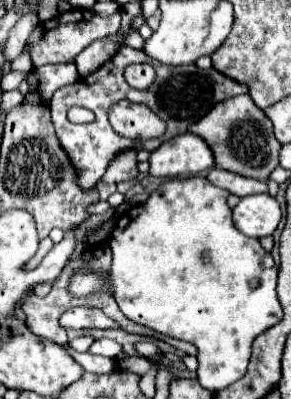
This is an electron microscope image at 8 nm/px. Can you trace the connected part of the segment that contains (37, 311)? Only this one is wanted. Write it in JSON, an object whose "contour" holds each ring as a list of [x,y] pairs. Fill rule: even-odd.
{"contour":[[[73,258],[61,272],[61,276],[57,278],[57,282],[53,284],[53,290],[45,296],[45,298],[37,298],[35,294],[31,298],[25,298],[21,302],[21,310],[25,312],[27,316],[27,326],[37,334],[37,336],[43,336],[43,338],[49,338],[57,344],[67,344],[67,332],[65,328],[61,328],[59,324],[59,316],[63,312],[67,312],[69,308],[75,308],[75,306],[81,306],[81,300],[79,298],[73,298],[69,292],[67,292],[67,282],[69,282],[69,276],[81,268],[85,262],[83,258]]]}

